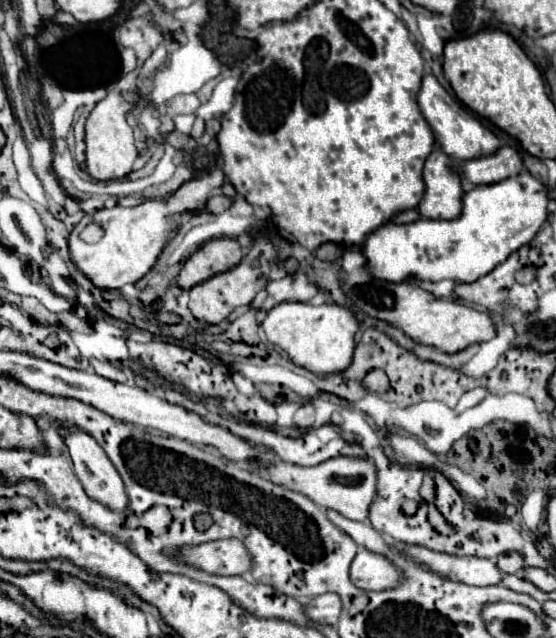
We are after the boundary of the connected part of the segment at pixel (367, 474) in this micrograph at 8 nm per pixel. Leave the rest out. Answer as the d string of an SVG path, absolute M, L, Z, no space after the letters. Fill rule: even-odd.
M337 456L337 458L331 458L331 460L327 460L319 466L311 466L311 468L301 468L295 464L281 462L281 460L271 462L271 466L267 466L267 470L259 470L259 466L255 466L255 462L247 462L247 466L257 474L267 476L271 482L285 486L289 490L295 490L299 494L305 494L315 504L337 510L339 514L343 514L345 518L351 518L351 520L367 520L369 504L373 502L373 498L377 494L375 492L375 466L371 460Z

